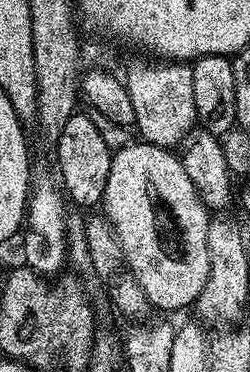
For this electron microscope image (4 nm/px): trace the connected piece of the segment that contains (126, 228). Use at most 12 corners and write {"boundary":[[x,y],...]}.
{"boundary":[[149,143],[113,150],[101,208],[155,310],[208,283],[188,171]]}

